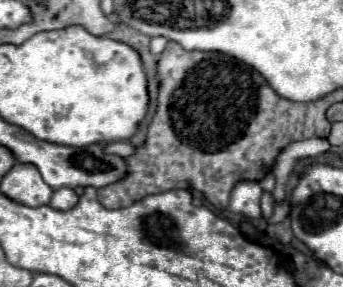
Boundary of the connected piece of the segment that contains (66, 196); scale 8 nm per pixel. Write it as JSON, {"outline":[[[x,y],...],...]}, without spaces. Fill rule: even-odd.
{"outline":[[[62,187],[62,189],[56,189],[56,191],[54,191],[52,201],[50,201],[50,207],[60,209],[60,211],[68,211],[68,209],[72,209],[76,203],[78,203],[76,191],[74,191],[74,189],[68,189],[68,187]]]}

